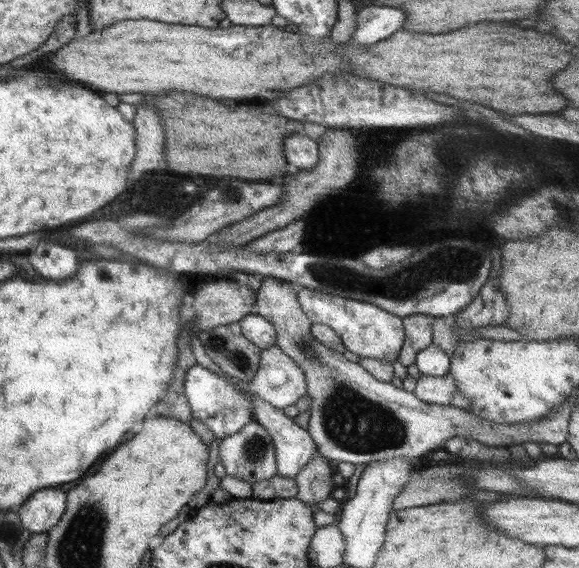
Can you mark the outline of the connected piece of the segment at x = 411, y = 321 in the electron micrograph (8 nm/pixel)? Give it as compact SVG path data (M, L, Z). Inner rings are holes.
M416 314L403 317L402 321L406 337L398 359L408 367L414 363L417 353L432 343L433 317L428 314Z

